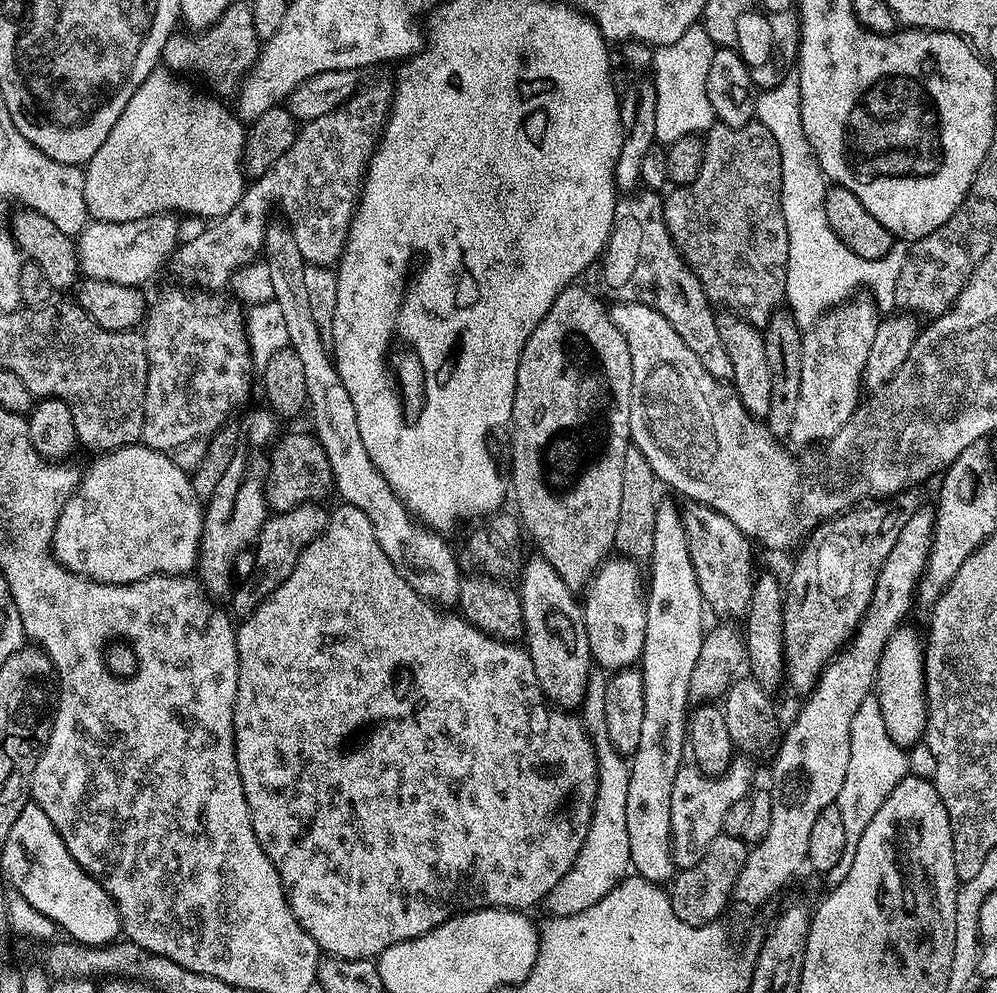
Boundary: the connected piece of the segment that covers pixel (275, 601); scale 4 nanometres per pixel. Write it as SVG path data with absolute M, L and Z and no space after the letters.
M337 503L337 508L331 509L328 525L323 534L310 542L306 550L298 558L290 578L274 590L247 618L239 621L236 628L236 649L238 650L238 686L236 687L236 701L232 711L232 733L236 743L236 761L238 774L242 778L242 790L246 794L246 806L250 810L250 822L254 826L254 834L274 870L278 870L280 881L284 887L284 896L288 899L290 910L294 918L314 938L321 953L328 956L340 956L344 960L370 960L379 958L390 946L398 942L406 942L418 938L422 934L432 932L440 924L446 923L457 914L478 908L510 908L513 910L528 910L531 904L543 901L558 886L558 882L570 870L574 858L578 858L578 850L586 842L586 834L592 825L592 808L596 804L598 790L598 762L596 761L596 747L584 729L584 721L579 715L559 706L553 707L542 686L538 682L538 674L534 674L534 662L530 658L527 647L516 642L494 640L482 630L475 628L469 620L452 610L441 610L437 605L418 595L398 574L394 562L386 558L386 550L378 546L378 538L374 538L374 526L370 526L370 518L358 506Z

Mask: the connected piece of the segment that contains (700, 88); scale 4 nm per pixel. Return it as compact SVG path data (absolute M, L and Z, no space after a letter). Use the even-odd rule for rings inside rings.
M700 22L693 24L690 30L686 30L686 34L682 34L682 38L678 38L678 42L661 44L655 49L650 76L656 85L654 126L656 127L656 139L661 145L667 146L678 138L707 133L708 129L712 127L716 115L710 106L710 98L706 98L706 74L710 70L710 58L714 58L716 49L710 36L706 34L703 23Z

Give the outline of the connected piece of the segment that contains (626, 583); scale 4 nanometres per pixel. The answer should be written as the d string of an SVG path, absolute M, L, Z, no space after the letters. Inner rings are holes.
M609 558L600 565L582 592L584 625L592 658L601 669L609 673L633 667L644 652L646 596L635 567L637 568L637 565L631 559Z

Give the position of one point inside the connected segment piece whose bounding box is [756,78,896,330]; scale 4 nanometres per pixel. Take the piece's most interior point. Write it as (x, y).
(822, 273)

